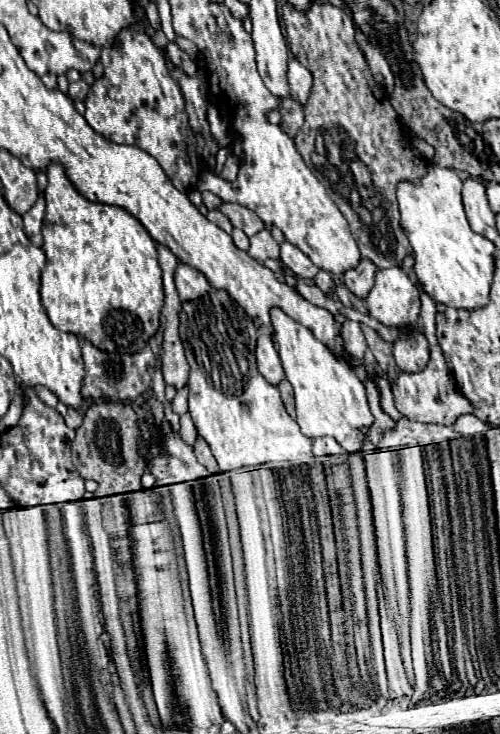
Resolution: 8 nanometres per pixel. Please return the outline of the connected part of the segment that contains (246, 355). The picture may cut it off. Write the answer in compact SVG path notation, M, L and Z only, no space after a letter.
M211 289L207 295L183 301L179 311L179 337L185 347L185 357L191 367L187 381L189 387L189 415L197 427L197 433L207 441L213 457L221 471L257 468L263 465L287 465L298 468L300 464L311 464L315 456L312 440L299 431L299 425L287 415L279 389L265 381L257 371L255 345L257 325L253 317L237 305L231 295L223 289Z

